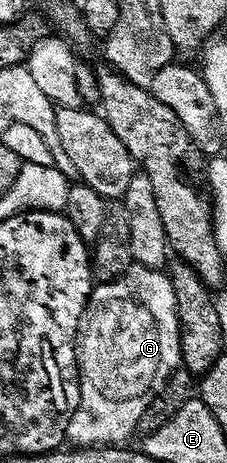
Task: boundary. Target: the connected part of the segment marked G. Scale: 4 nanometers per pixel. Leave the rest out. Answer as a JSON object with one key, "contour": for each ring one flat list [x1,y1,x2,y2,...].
{"contour":[[135,266,117,280,96,283,87,297,87,309,83,311,77,359,79,405,73,418,69,418,66,439,75,446,122,445,130,441,127,439,133,434,136,435,141,414,145,414,149,402,153,402,161,386,165,386,167,379,181,364,179,319,170,275,158,268]]}

